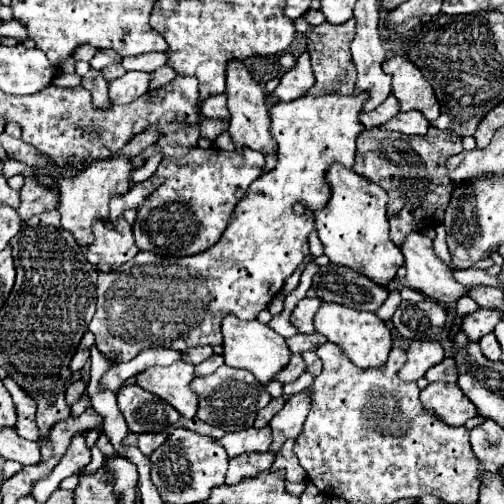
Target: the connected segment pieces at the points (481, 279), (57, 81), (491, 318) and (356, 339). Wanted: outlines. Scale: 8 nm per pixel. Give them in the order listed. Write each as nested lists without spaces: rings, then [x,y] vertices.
[[[452,268],[452,276],[454,276],[456,282],[460,282],[464,286],[472,286],[472,284],[496,286],[496,276],[486,276],[484,270],[476,270],[476,268],[468,268],[468,270]]]
[[[60,72],[54,80],[52,80],[52,84],[54,86],[60,86],[60,88],[74,88],[74,86],[80,86],[80,76],[78,74],[66,74],[66,72]]]
[[[478,308],[468,314],[464,320],[464,332],[470,340],[480,340],[484,334],[494,330],[494,324],[500,320],[500,308]]]
[[[324,302],[314,316],[314,326],[316,326],[316,332],[326,336],[330,342],[338,344],[348,354],[348,358],[360,368],[382,366],[386,362],[390,350],[392,350],[390,328],[384,324],[384,320],[380,320],[372,312],[354,310],[354,308],[346,308],[346,306],[340,306],[340,304]]]

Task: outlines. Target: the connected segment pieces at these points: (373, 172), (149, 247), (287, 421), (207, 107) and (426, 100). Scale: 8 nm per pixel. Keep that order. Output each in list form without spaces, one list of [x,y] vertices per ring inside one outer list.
[[[368,128],[360,132],[356,140],[356,162],[354,162],[354,172],[364,174],[368,180],[380,184],[390,200],[388,200],[388,220],[390,220],[390,236],[392,242],[400,246],[404,240],[404,234],[412,230],[426,230],[426,228],[436,228],[444,220],[444,212],[452,194],[452,180],[448,176],[446,162],[450,156],[462,152],[462,138],[456,136],[454,132],[448,130],[436,130],[432,128],[424,136],[404,136],[400,132],[384,130],[384,128]]]
[[[190,148],[182,158],[164,158],[158,166],[164,182],[138,208],[132,226],[136,246],[158,256],[192,256],[214,246],[228,222],[232,220],[236,204],[248,194],[248,186],[264,172],[264,154],[252,148],[228,152],[218,148],[202,150]]]
[[[306,390],[294,394],[292,398],[286,400],[284,408],[272,418],[270,426],[272,426],[272,452],[278,452],[280,446],[284,444],[284,440],[288,438],[296,438],[304,426],[304,420],[308,416],[310,410],[310,398],[312,394]]]
[[[214,94],[208,96],[200,102],[200,112],[204,118],[228,118],[228,108],[226,108],[226,94]]]
[[[392,56],[382,64],[382,68],[392,76],[392,94],[400,100],[402,112],[416,108],[422,110],[428,120],[440,116],[440,102],[434,94],[434,88],[408,60],[408,56]]]

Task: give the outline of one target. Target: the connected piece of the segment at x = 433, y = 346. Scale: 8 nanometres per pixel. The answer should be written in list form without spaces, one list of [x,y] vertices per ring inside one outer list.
[[[416,340],[408,346],[408,362],[400,372],[400,378],[410,382],[410,380],[420,380],[428,368],[436,366],[444,358],[444,348],[440,342],[434,340]]]

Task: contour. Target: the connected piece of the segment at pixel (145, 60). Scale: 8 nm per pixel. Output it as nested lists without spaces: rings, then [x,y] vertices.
[[[150,52],[150,54],[138,54],[138,56],[130,56],[130,58],[122,58],[122,66],[126,70],[140,70],[140,72],[154,72],[160,66],[164,66],[168,62],[168,54],[166,52]]]

